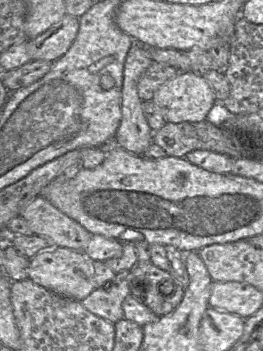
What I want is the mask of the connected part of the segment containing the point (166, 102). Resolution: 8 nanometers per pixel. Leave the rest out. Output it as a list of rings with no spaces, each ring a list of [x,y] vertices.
[[[181,71],[162,84],[152,101],[167,123],[204,121],[216,103],[208,82],[193,71]]]

